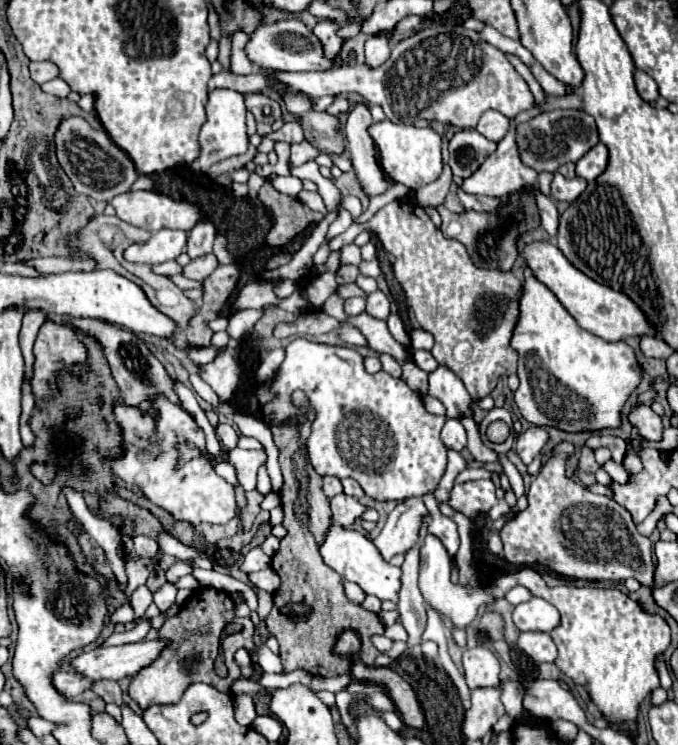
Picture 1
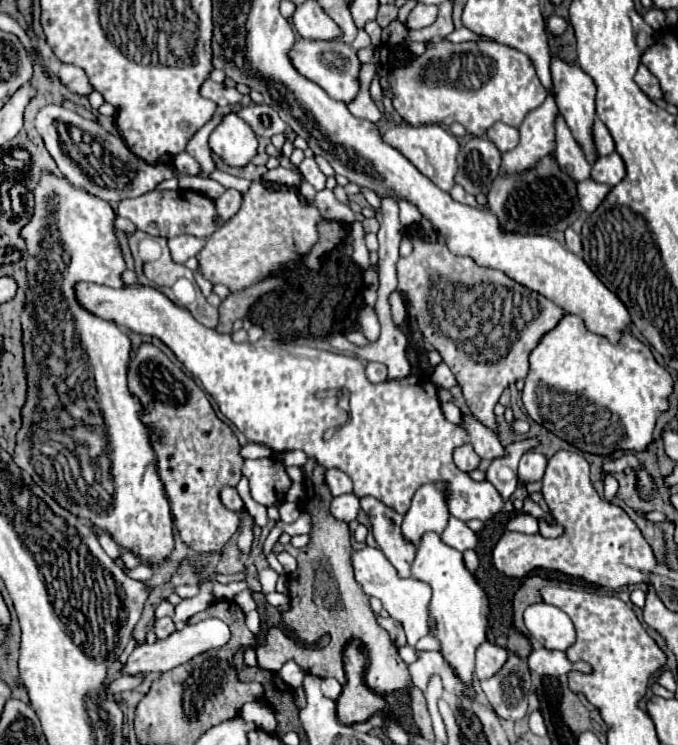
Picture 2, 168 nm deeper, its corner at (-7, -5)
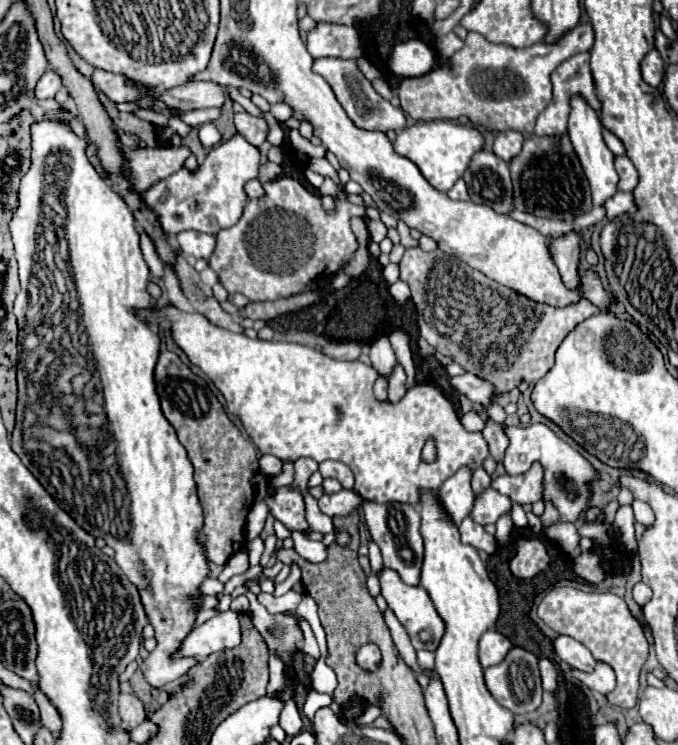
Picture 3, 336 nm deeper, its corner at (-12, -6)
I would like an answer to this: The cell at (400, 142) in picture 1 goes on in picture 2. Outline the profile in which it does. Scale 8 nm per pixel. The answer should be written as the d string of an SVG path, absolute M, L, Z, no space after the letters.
M425 124L425 126L393 126L383 134L383 140L393 146L395 150L399 150L423 176L427 176L435 186L439 186L441 190L449 192L455 182L453 176L457 172L457 152L459 152L459 142L453 134L449 134L447 130L443 130L437 124Z

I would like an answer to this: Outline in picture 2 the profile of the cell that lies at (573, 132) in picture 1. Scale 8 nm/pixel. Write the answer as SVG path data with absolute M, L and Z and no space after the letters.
M595 120L591 130L593 130L593 138L595 138L595 154L597 156L611 154L615 150L615 144L613 144L613 138L611 138L607 126L601 120Z

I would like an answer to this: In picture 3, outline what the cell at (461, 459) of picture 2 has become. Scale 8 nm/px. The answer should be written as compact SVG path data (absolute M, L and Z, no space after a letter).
M478 467L474 471L474 477L472 477L472 489L474 489L474 493L480 495L480 491L486 491L490 487L490 483L492 483L490 475L482 467Z

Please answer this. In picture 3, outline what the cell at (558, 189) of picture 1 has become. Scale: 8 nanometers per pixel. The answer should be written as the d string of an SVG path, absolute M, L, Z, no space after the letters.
M618 191L614 197L610 197L606 201L606 211L608 211L608 219L614 219L614 217L624 215L624 213L634 213L636 211L634 195Z

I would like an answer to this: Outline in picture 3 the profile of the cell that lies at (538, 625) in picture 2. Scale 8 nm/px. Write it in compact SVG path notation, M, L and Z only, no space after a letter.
M560 635L554 641L554 651L572 669L578 669L578 671L586 671L588 673L588 671L592 671L596 667L596 659L592 657L592 653L580 641L576 641L572 637Z

